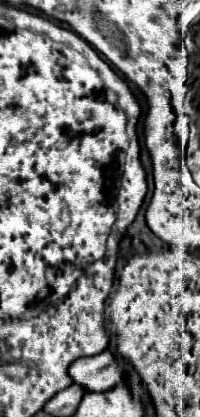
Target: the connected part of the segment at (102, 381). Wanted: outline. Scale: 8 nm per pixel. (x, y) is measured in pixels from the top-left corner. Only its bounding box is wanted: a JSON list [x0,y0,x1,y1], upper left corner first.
[68,350,122,392]

